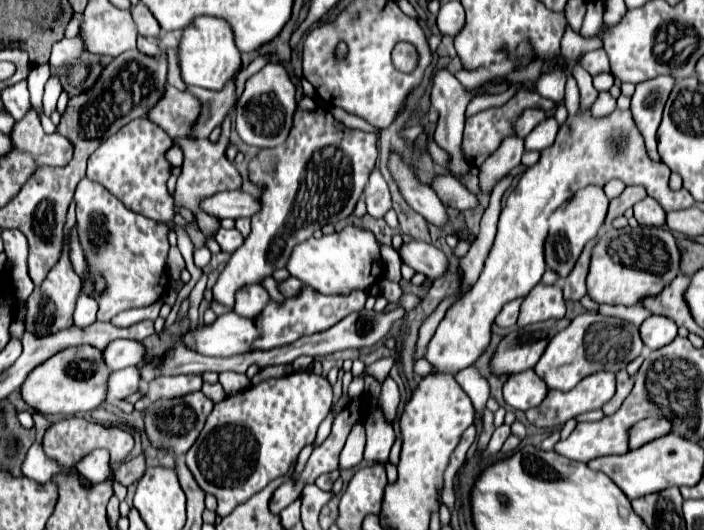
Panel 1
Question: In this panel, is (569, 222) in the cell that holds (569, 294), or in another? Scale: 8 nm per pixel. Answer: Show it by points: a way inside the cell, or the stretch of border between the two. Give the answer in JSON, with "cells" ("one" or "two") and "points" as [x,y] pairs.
{"cells":"two","points":[[561,282],[572,273],[573,267],[576,265],[587,243],[598,237]]}

